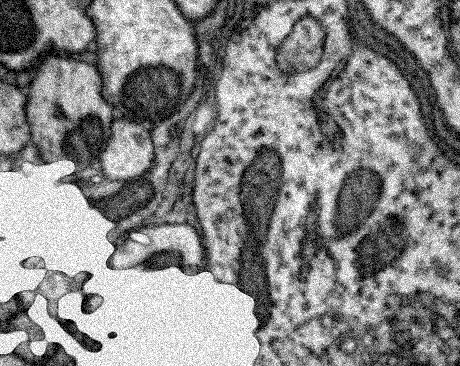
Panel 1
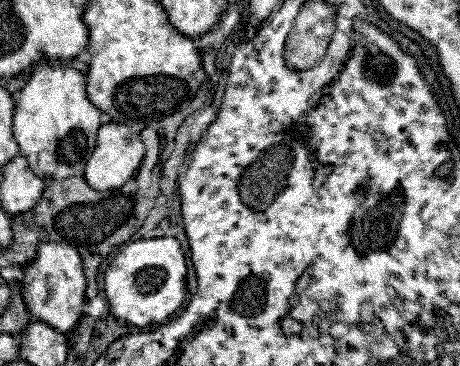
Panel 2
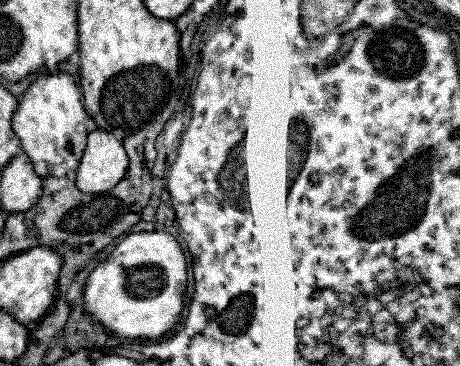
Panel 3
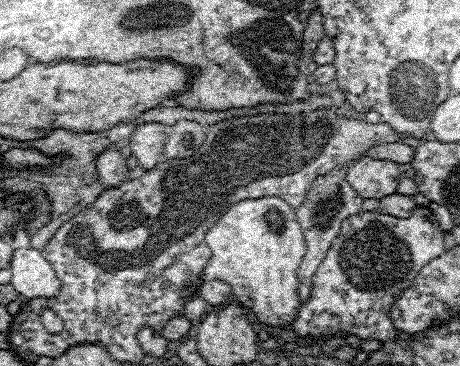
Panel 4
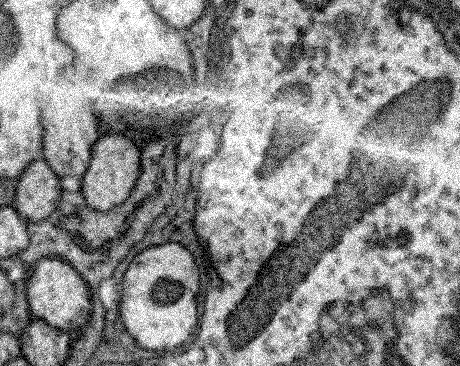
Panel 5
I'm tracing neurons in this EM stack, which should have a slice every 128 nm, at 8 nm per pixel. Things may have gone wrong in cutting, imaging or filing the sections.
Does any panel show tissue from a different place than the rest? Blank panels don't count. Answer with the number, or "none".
4

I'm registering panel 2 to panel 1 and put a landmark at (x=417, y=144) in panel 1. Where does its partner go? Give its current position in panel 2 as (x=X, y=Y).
(x=421, y=148)

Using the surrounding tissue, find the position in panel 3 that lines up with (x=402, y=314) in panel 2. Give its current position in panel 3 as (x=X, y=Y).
(x=415, y=299)

